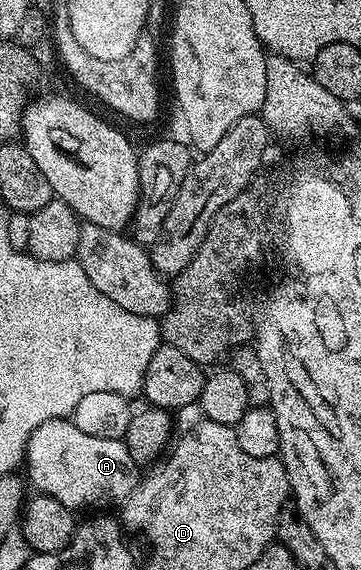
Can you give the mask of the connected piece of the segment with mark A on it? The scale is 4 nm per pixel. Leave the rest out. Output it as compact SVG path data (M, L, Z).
M68 418L49 419L39 425L29 434L23 448L23 464L29 470L29 479L37 486L36 490L42 495L50 495L70 509L124 501L139 482L137 463L133 459L136 459L134 452L121 439L91 437L91 433L83 433L83 429L79 429Z

